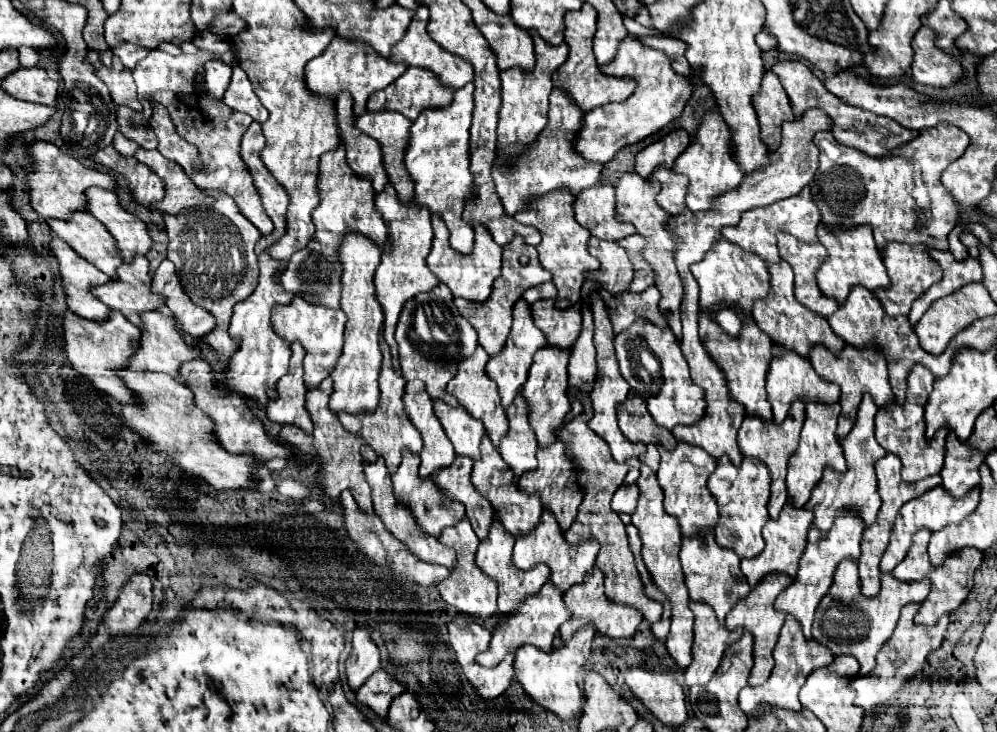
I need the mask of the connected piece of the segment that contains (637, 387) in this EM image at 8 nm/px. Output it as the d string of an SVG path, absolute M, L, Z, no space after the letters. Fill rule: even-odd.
M637 320L629 330L621 332L617 338L627 338L627 340L621 340L621 342L629 342L627 346L621 346L621 350L617 350L617 354L621 358L619 360L621 362L621 374L629 382L629 386L639 396L645 398L647 410L649 410L649 414L653 416L653 420L659 426L663 426L667 430L673 430L677 424L691 426L691 424L699 422L705 416L703 390L691 382L689 366L685 362L685 356L683 356L677 340L675 340L675 334L669 328L661 330L661 328L653 326L647 320ZM637 340L639 340L639 346L647 346L647 350L659 362L657 372L649 372L641 364L641 360L639 360L639 348L635 348L637 346Z

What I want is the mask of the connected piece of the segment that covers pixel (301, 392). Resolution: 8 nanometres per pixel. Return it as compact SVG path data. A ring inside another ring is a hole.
M293 342L291 344L291 360L289 372L277 382L277 400L271 400L267 406L267 418L277 424L291 424L307 434L311 434L311 418L305 410L305 384L303 384L303 366L301 360L305 356L303 346Z

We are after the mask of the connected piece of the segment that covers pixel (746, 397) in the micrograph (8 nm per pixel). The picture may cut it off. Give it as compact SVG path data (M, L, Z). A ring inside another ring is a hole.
M703 310L701 316L699 316L699 338L701 338L701 344L705 346L707 354L713 358L713 362L725 374L731 398L735 402L743 404L745 412L749 416L759 416L761 420L771 422L773 420L771 404L767 402L767 394L765 394L765 376L767 376L767 370L769 370L771 348L773 348L771 338L767 334L763 336L763 332L757 328L753 318L745 320L741 336L731 338L711 320L711 310Z

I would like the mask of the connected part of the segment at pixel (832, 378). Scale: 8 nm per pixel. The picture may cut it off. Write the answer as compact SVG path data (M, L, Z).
M845 344L843 352L839 356L827 352L827 348L823 346L815 346L815 352L811 352L809 356L815 372L819 374L821 380L827 382L835 382L841 388L841 398L839 398L839 406L841 406L841 416L839 416L839 428L837 428L837 440L841 442L849 430L853 428L853 418L857 414L857 408L861 404L863 394L871 394L873 402L877 404L877 408L887 408L893 404L893 392L889 386L889 376L887 368L887 360L881 354L880 350L875 350L875 346L867 346L863 350Z

